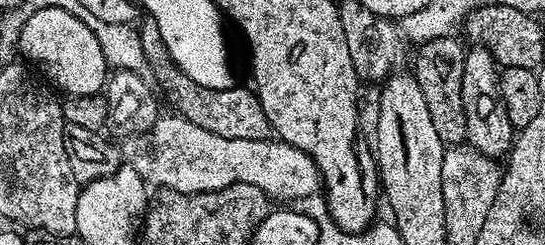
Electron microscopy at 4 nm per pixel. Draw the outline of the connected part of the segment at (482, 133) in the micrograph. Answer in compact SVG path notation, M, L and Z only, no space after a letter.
M479 45L467 48L464 59L464 91L462 92L466 141L472 148L491 155L509 154L510 146L513 145L516 136L514 124L508 119L508 111L500 95L499 76L500 66L489 51Z

